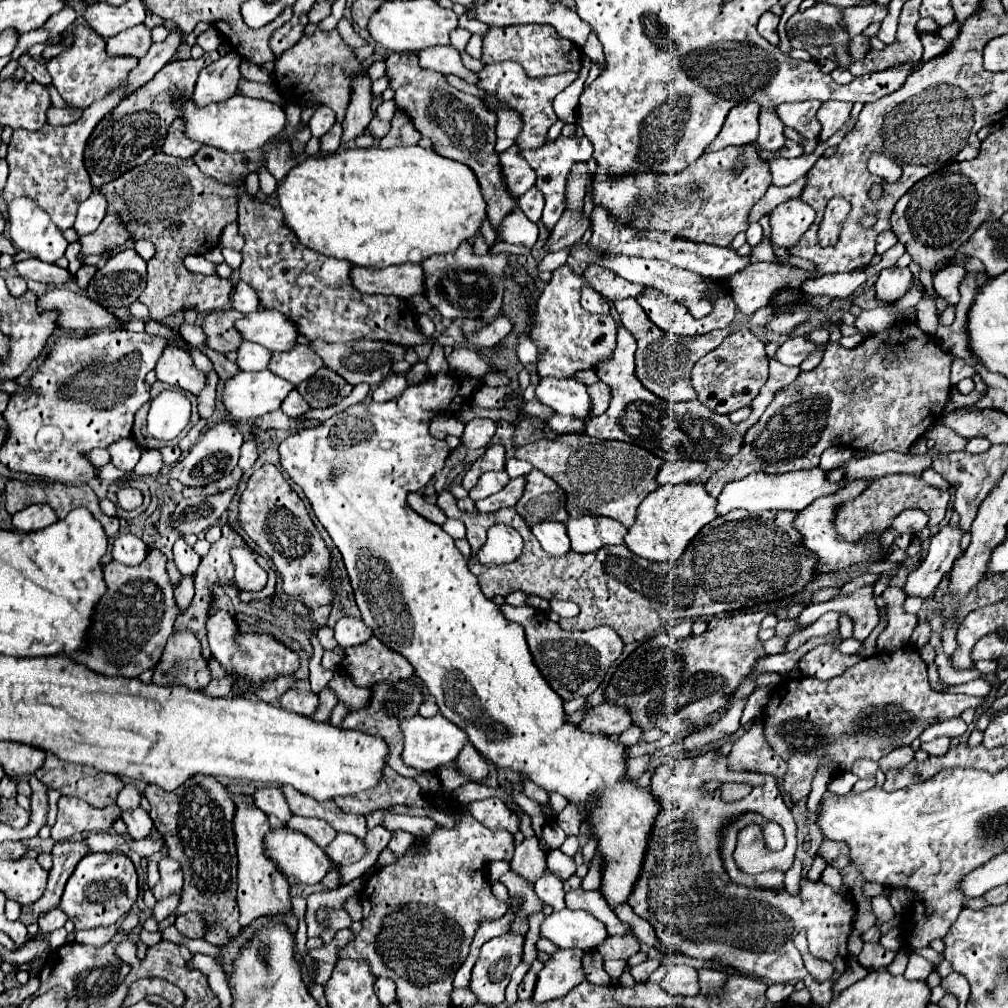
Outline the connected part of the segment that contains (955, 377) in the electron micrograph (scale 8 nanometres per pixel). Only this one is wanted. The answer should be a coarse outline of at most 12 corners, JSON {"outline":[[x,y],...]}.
{"outline":[[960,357],[952,359],[950,383],[956,385],[964,377],[976,373]]}

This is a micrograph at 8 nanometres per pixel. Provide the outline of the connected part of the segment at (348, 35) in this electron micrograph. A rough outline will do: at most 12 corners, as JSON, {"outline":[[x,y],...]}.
{"outline":[[340,19],[336,31],[350,47],[362,47],[366,41],[354,33],[348,19]]}

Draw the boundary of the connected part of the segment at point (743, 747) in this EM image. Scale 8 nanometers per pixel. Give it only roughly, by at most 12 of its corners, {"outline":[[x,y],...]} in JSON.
{"outline":[[754,721],[728,753],[732,769],[782,779],[786,761]]}

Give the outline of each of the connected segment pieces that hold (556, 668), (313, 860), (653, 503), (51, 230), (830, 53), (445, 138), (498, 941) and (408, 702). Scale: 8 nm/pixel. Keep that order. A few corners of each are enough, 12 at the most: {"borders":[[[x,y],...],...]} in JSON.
{"borders":[[[528,605],[524,627],[536,667],[564,701],[586,697],[622,655],[608,625],[564,631]],[[272,827],[264,849],[286,877],[318,883],[324,849],[302,831]],[[704,483],[662,485],[638,507],[626,547],[676,561],[718,515]],[[32,199],[8,205],[10,239],[56,263],[68,241]],[[816,3],[794,13],[786,35],[794,49],[836,61],[850,43],[842,7]],[[416,53],[386,59],[396,107],[436,153],[476,173],[498,233],[518,209],[496,113]],[[524,935],[482,945],[470,979],[480,1003],[504,1001]],[[380,681],[368,707],[350,711],[344,729],[384,737],[388,765],[404,775],[424,771],[402,761],[400,717],[424,701],[412,681]]]}

